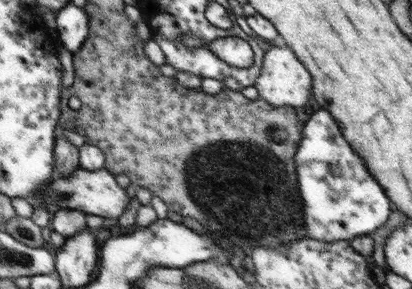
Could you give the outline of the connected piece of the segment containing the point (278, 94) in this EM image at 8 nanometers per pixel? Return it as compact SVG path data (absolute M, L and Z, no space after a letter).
M269 45L265 50L262 64L260 76L254 83L262 99L275 107L294 106L298 108L308 102L310 92L314 92L312 90L313 76L310 76L311 72L288 45L281 47Z

